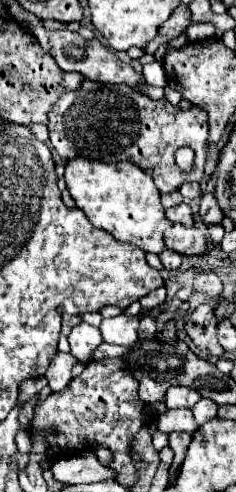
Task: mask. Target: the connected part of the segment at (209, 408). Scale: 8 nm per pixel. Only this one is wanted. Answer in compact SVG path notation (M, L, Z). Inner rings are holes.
M201 399L191 411L193 411L193 417L195 417L197 425L203 425L205 421L209 421L209 419L213 419L213 417L217 415L219 405L215 405L215 403L209 401L209 399Z

